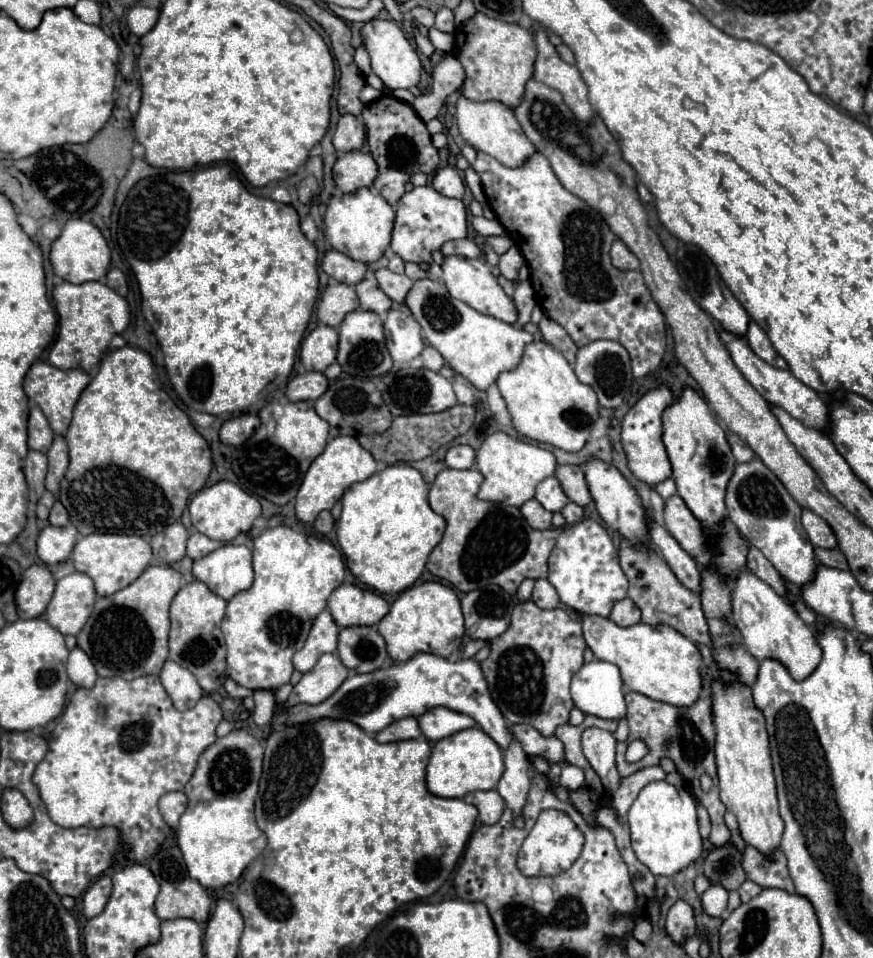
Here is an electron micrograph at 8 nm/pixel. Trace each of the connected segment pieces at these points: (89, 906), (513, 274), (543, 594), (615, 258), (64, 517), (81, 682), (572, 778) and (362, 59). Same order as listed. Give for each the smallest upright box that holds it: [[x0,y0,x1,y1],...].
[[82,875,112,919],[498,245,524,281],[532,579,564,609],[610,239,638,269],[48,501,70,525],[66,647,98,687],[560,765,584,789],[356,47,372,75]]

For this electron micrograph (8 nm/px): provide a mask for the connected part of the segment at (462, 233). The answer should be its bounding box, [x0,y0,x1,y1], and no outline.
[390,187,468,265]

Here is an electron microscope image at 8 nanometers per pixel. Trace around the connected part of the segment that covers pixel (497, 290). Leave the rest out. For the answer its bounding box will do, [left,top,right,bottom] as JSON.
[442,257,518,325]

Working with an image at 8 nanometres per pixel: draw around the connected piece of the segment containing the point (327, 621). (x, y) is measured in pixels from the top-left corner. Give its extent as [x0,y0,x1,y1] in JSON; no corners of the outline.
[294,609,338,673]

